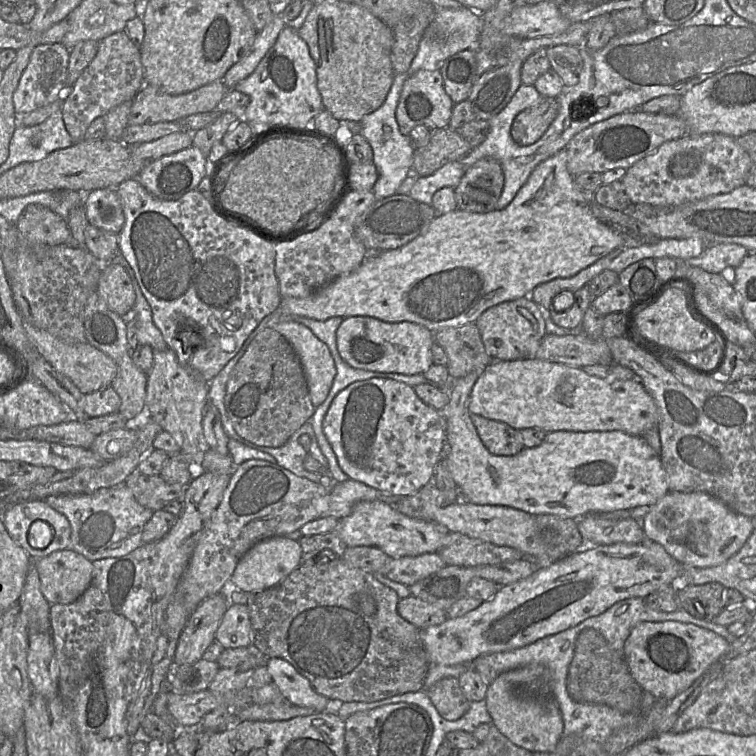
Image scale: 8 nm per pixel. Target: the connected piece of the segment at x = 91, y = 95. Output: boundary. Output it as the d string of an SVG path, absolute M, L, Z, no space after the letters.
M124 31L115 32L98 41L96 55L72 85L71 92L62 104L62 119L72 140L75 143L83 140L87 128L94 119L104 116L110 109L123 102L132 101L143 85L143 66L139 48L132 43Z

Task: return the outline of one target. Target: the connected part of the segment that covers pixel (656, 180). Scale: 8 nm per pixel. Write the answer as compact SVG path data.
M720 133L686 135L663 143L655 152L637 161L626 169L621 182L633 204L675 206L731 192L746 183L752 169L751 154L739 145L736 138Z

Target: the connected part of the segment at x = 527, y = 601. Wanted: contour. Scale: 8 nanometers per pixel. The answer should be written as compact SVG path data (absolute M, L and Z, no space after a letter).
M647 539L638 544L615 543L610 545L585 545L584 548L574 553L571 553L566 557L557 560L549 565L543 566L538 571L522 580L519 580L512 584L499 586L496 594L492 598L483 601L480 606L464 614L463 616L459 616L456 618L448 618L445 622L441 624L428 627L425 630L420 630L422 642L428 655L429 664L445 666L471 665L473 661L475 661L482 655L486 655L487 653L506 652L525 647L541 638L554 635L566 629L574 627L582 621L586 620L587 618L598 616L619 601L637 597L645 598L646 596L656 592L663 586L672 585L673 581L676 580L681 574L681 566L682 564L678 562L675 558L673 558L662 545Z

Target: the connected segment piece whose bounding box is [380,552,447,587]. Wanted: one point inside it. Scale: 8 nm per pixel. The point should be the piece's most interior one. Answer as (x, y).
(407, 570)

